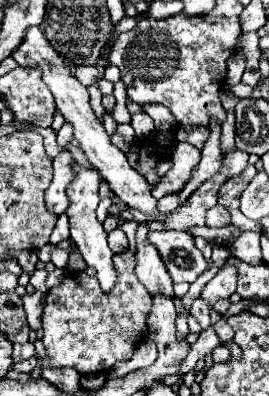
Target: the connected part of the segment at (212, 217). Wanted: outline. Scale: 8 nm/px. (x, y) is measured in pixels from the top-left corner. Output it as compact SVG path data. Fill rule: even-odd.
M221 204L211 208L206 214L206 226L221 228L230 224L231 216L228 210Z

